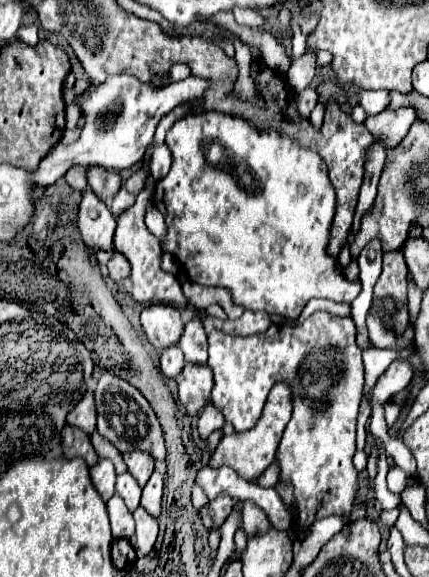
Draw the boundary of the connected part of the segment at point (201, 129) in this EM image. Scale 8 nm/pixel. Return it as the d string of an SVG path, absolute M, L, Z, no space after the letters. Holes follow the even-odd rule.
M203 112L203 114L187 114L183 116L181 120L177 120L171 130L167 132L167 144L173 152L173 166L169 170L169 174L165 178L161 178L157 184L155 184L155 194L153 194L153 204L163 212L165 208L165 224L167 224L167 234L163 236L161 240L161 248L163 252L169 252L177 258L179 266L183 268L183 272L187 274L187 278L191 282L197 282L197 284L203 284L203 286L221 286L221 288L227 288L231 292L231 298L233 298L233 304L237 306L243 306L247 310L263 310L267 314L279 314L283 318L299 318L299 314L303 312L305 304L311 300L311 298L329 298L329 300L335 300L335 302L347 302L351 304L359 292L361 292L361 284L359 280L347 280L345 274L343 274L343 266L339 264L339 260L335 256L331 256L327 252L327 244L329 244L329 230L331 230L331 224L333 224L333 216L335 216L335 190L327 178L327 166L323 164L321 156L309 148L303 148L299 142L291 140L289 136L277 132L277 130L265 130L265 132L259 132L251 122L243 120L241 116L229 116L229 114L221 114L221 112ZM207 140L216 140L226 150L230 150L231 159L235 163L245 163L251 172L259 180L259 184L263 184L263 192L249 192L243 189L237 182L234 174L234 168L215 168L215 164L221 162L221 166L229 164L229 152L225 152L219 144L209 144L209 150L203 152L203 144L207 144Z

